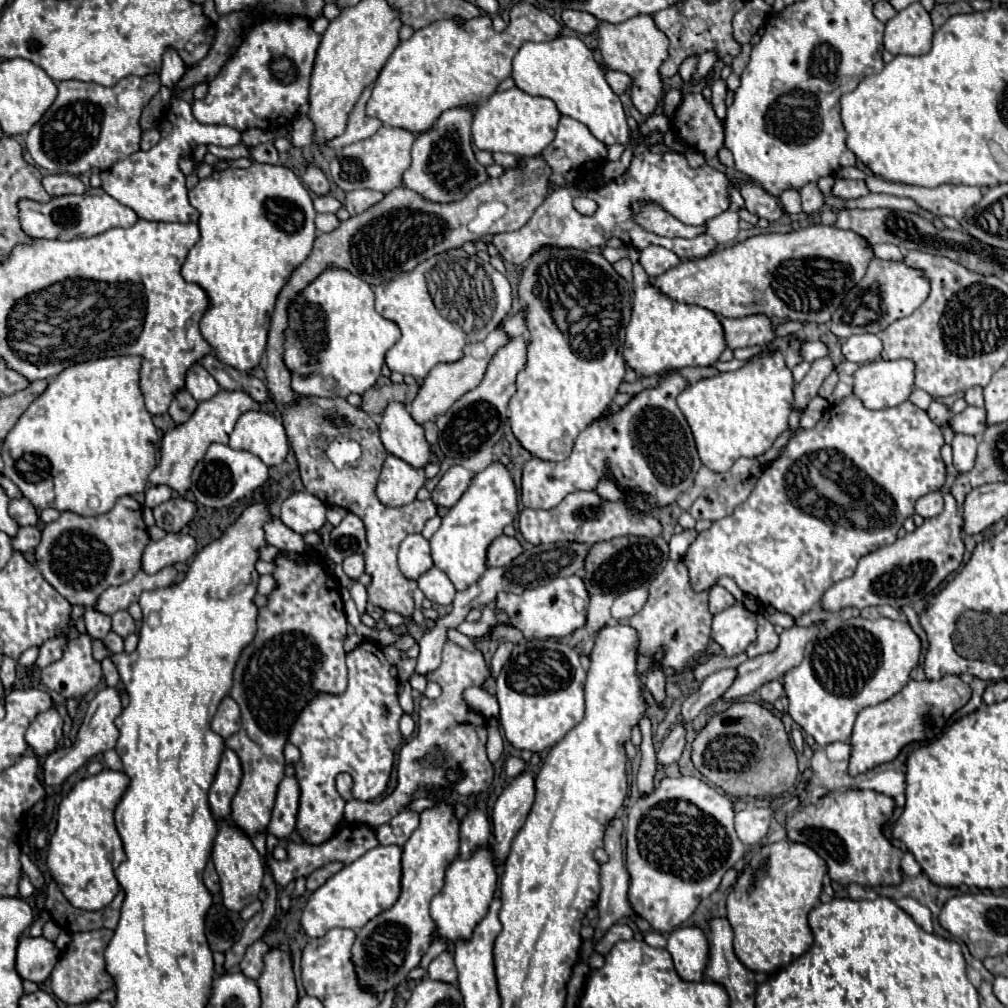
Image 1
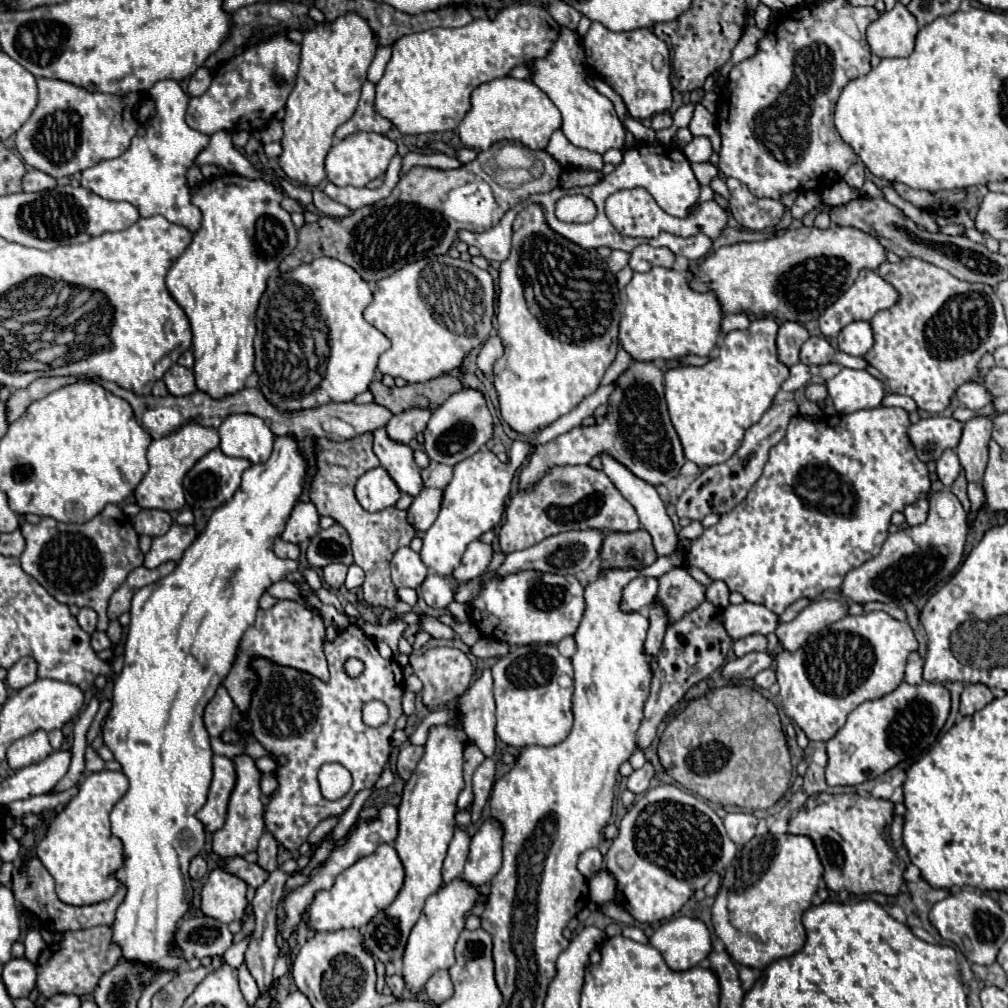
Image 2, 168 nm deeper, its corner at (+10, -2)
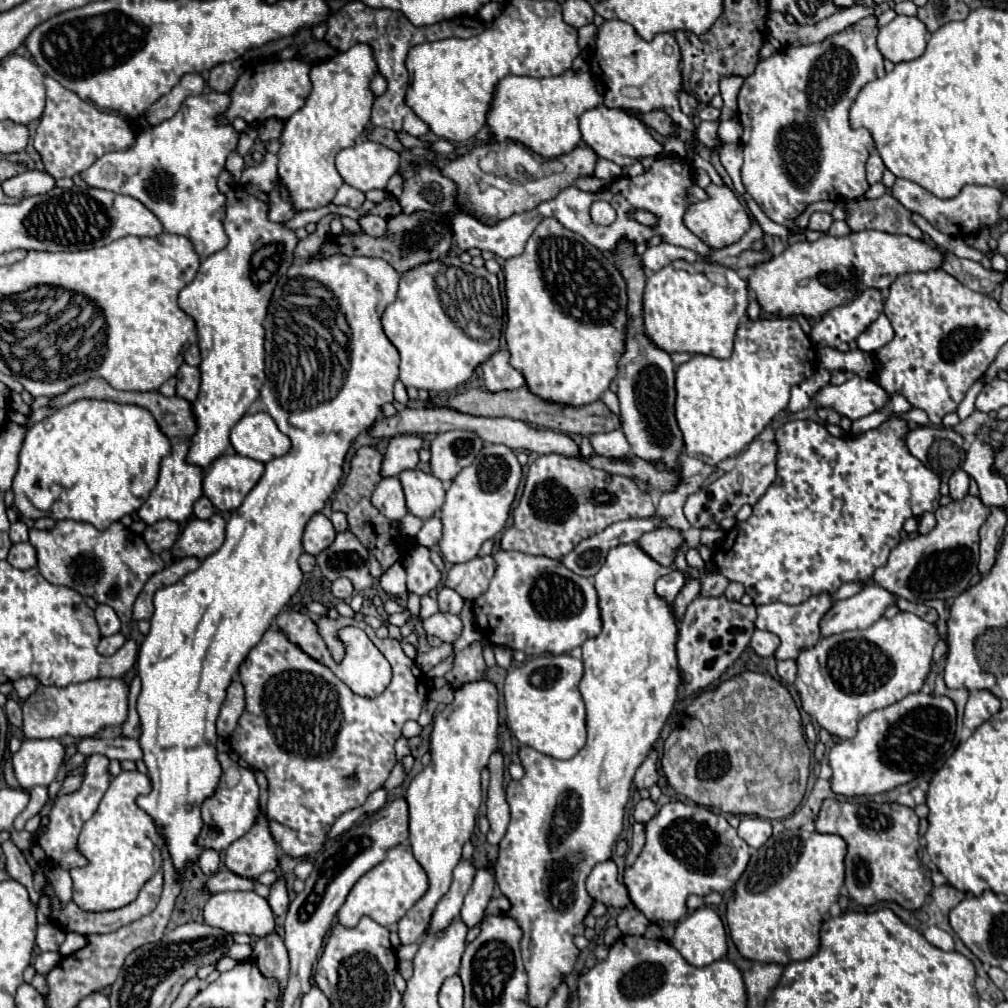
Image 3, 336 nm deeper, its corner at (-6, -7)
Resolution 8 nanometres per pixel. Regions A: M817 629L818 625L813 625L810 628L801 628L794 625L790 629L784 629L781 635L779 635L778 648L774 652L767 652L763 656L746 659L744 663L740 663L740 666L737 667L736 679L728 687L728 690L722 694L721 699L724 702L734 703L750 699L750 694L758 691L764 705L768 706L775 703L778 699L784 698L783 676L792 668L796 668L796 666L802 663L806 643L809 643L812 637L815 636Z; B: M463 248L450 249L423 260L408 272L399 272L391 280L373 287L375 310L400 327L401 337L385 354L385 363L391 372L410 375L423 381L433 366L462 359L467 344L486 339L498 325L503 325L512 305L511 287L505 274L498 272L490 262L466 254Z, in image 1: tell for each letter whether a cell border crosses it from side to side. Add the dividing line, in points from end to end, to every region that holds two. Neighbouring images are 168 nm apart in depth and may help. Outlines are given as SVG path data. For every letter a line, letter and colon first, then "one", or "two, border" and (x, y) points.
A: two, border (781, 681), (771, 679), (764, 683), (758, 691)
B: one

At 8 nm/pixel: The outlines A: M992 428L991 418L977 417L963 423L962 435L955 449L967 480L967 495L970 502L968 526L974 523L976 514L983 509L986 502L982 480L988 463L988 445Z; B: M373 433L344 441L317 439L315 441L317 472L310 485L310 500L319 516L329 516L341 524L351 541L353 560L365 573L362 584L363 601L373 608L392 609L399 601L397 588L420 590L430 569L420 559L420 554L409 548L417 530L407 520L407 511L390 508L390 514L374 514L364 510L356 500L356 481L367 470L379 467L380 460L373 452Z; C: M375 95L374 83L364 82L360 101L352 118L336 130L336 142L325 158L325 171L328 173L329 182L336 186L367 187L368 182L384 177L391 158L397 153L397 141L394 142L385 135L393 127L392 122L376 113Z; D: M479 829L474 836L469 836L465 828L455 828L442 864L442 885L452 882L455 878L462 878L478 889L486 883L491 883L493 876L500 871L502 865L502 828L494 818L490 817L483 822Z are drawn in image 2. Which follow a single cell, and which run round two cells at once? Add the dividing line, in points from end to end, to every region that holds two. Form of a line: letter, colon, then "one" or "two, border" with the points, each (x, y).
A: one
B: two, border (408, 546), (400, 547), (390, 557), (390, 578), (396, 589)
C: two, border (384, 135), (363, 130), (350, 133), (342, 139), (336, 140)
D: two, border (471, 836), (467, 857), (461, 877)

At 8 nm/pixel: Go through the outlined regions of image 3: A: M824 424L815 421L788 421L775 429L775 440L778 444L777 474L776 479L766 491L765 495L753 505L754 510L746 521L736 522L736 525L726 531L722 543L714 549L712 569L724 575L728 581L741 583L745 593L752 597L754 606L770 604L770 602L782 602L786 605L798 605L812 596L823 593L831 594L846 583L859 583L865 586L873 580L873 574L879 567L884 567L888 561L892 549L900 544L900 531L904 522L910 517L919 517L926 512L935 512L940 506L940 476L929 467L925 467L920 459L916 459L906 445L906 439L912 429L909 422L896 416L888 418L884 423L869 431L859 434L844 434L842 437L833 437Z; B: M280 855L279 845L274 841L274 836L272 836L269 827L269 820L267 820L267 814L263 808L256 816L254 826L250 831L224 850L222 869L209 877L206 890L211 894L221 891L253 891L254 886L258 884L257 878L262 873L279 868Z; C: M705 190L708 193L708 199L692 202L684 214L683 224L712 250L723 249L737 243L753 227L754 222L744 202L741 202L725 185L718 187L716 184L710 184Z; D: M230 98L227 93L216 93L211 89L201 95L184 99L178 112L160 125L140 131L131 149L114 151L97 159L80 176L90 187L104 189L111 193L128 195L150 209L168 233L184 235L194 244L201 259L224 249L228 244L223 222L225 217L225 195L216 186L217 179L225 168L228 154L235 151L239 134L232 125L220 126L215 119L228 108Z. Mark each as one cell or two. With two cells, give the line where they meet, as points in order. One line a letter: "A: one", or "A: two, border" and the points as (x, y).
A: one
B: two, border (222, 867), (224, 866), (237, 874), (254, 876), (256, 878)
C: one
D: one

